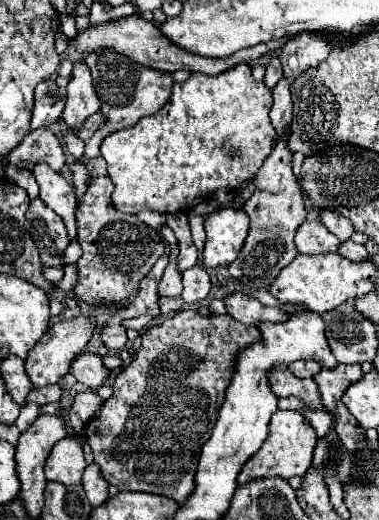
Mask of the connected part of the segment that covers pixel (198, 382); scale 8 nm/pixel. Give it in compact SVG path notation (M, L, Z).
M184 309L174 317L162 319L158 325L142 333L142 347L130 365L116 377L114 395L104 401L100 417L86 423L86 441L92 443L94 461L100 465L104 479L120 491L142 491L184 503L194 489L194 471L204 443L210 439L218 419L218 409L224 403L226 389L234 375L238 353L262 341L258 325L244 325L226 315L200 315L194 309Z

